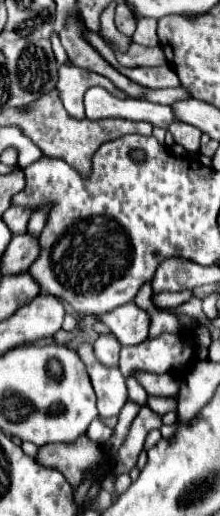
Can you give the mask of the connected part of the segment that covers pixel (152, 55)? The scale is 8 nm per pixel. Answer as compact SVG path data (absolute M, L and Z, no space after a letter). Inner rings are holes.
M130 45L128 53L120 53L116 47L112 47L118 55L118 61L126 67L158 67L162 63L166 63L166 59L162 57L160 47L144 47L144 45Z

